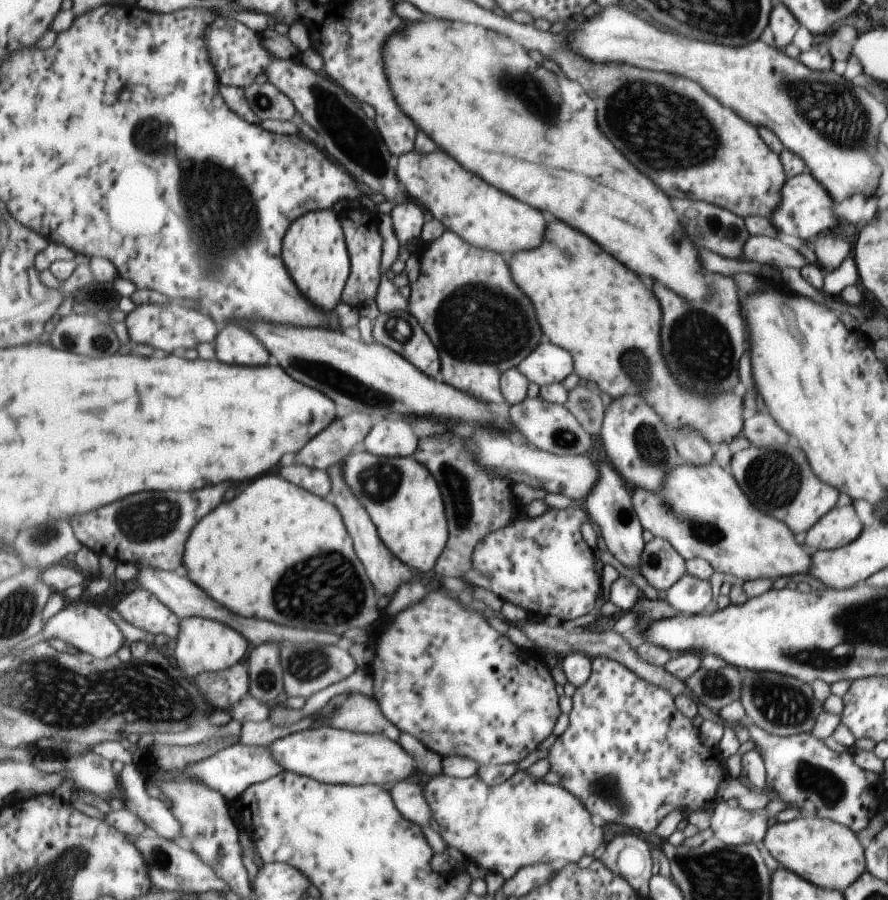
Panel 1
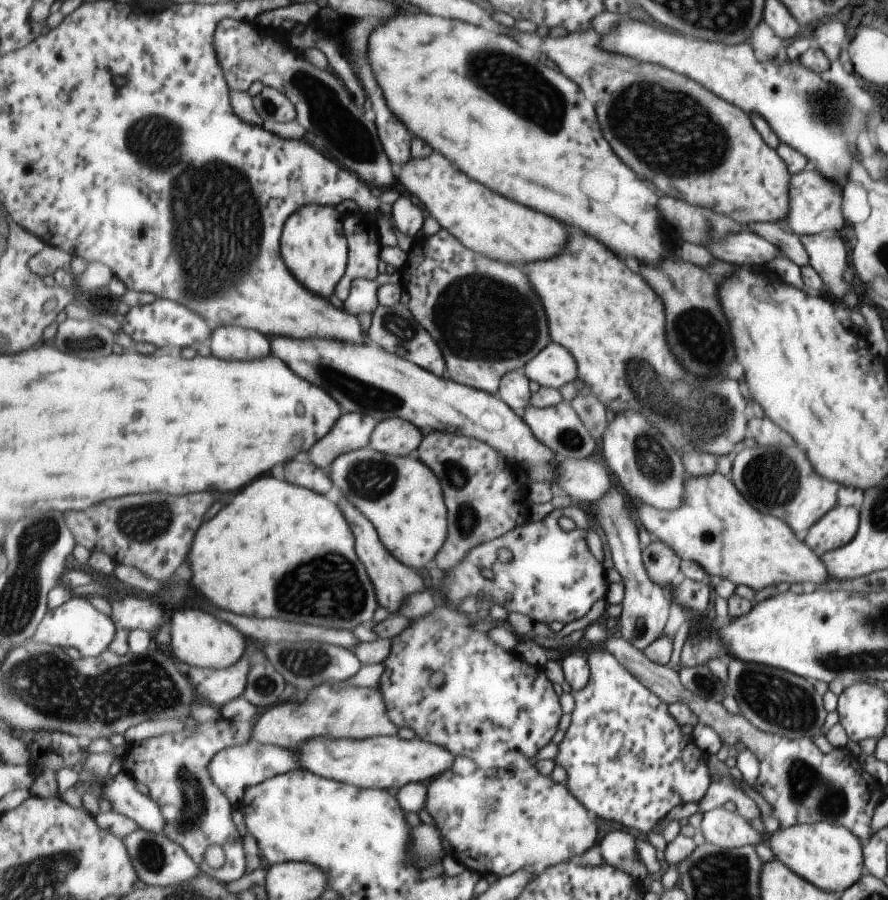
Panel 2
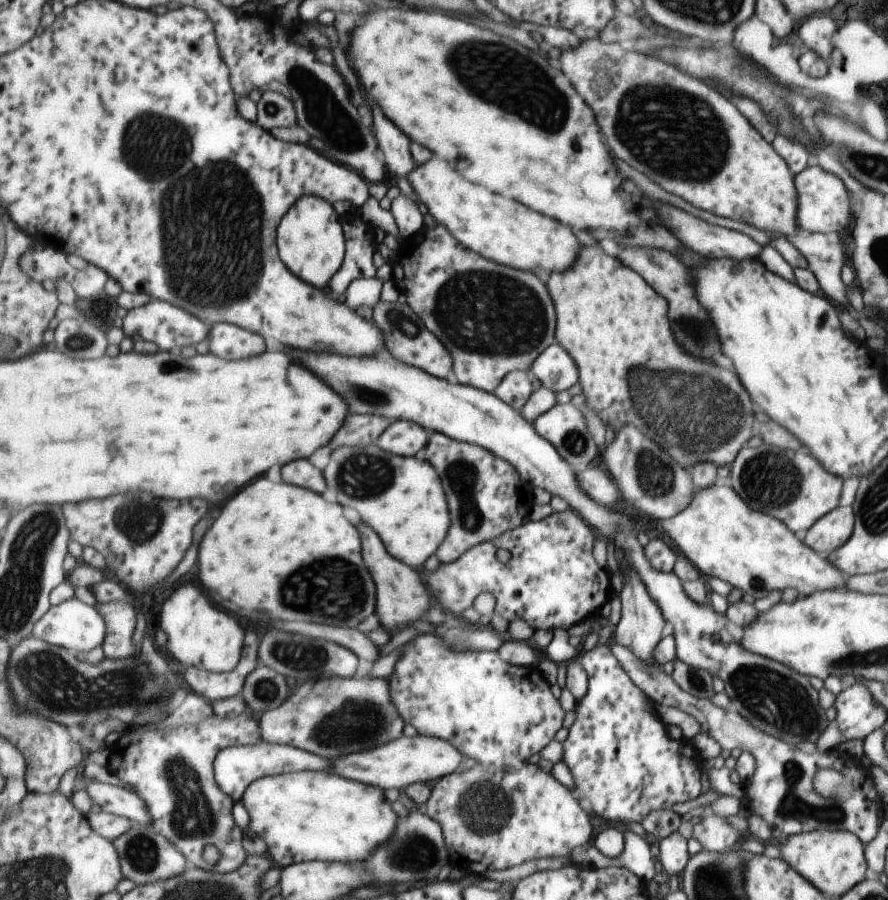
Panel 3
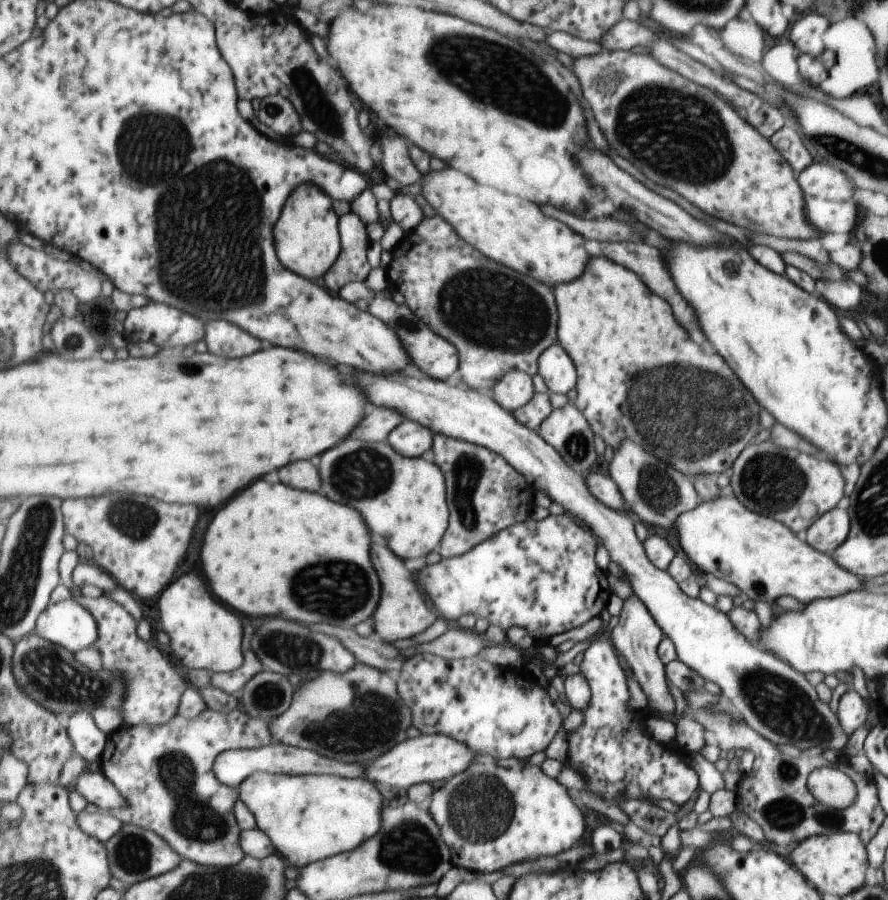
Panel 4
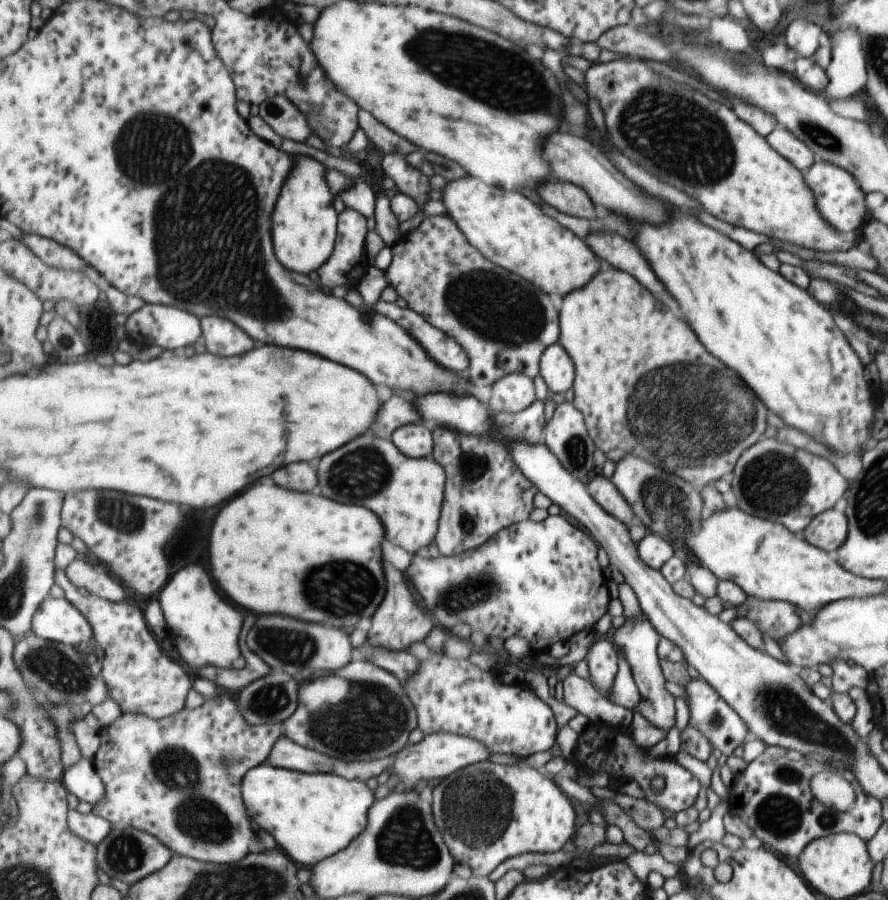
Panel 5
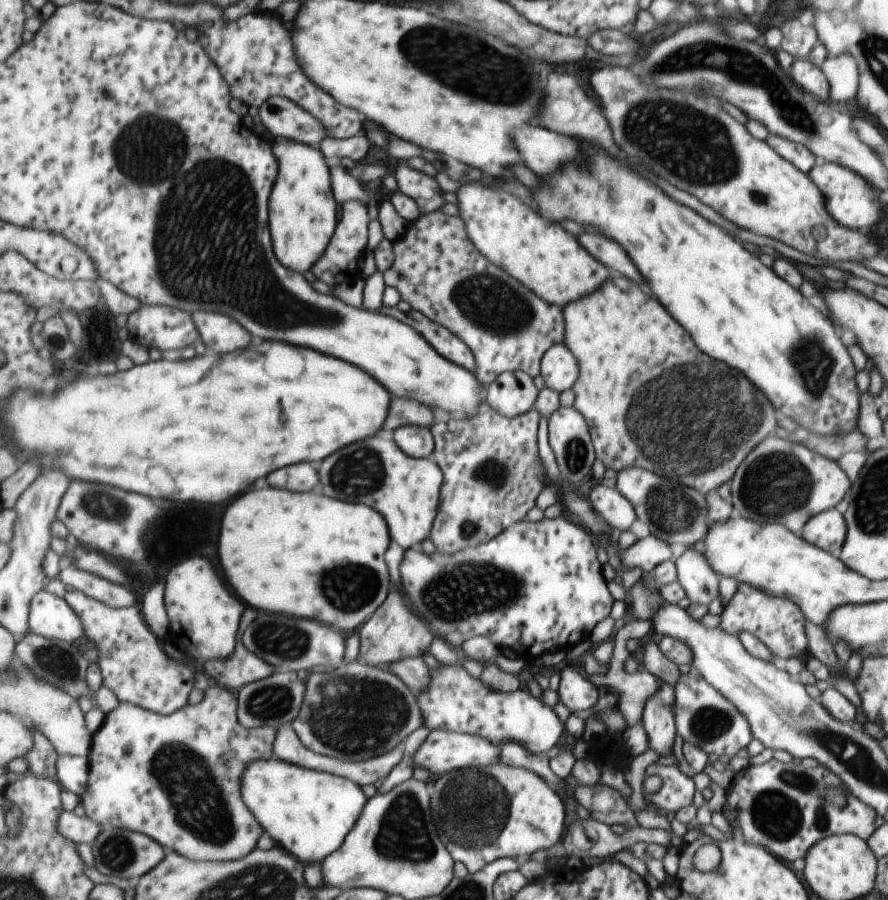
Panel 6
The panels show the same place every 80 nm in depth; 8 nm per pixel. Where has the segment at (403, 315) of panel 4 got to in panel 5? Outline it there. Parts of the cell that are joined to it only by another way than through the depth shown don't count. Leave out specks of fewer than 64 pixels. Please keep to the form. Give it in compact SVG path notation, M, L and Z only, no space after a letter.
M380 300L373 310L404 326L441 366L455 372L470 368L468 352L449 333L434 327L422 314L411 307L397 306Z

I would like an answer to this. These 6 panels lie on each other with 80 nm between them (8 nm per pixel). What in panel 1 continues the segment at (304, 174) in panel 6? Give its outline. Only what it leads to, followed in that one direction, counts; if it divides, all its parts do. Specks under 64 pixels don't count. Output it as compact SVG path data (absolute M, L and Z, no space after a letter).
M334 209L308 212L289 227L284 242L284 261L300 291L322 311L334 312L337 304L343 302L344 288L352 272L342 216Z

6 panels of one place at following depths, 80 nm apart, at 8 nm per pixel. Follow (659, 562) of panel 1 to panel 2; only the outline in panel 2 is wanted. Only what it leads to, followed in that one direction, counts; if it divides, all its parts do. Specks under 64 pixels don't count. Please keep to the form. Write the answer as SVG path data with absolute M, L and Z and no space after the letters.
M659 540L642 548L641 558L648 577L659 588L671 585L671 578L680 569L679 558Z

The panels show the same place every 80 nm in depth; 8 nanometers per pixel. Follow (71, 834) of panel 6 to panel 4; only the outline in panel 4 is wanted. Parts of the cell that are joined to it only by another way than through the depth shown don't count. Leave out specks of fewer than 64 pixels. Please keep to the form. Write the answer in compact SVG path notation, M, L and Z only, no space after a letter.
M98 810L94 814L93 812L77 813L77 822L83 832L87 832L89 836L93 836L103 843L109 842L125 826L123 820L102 810Z

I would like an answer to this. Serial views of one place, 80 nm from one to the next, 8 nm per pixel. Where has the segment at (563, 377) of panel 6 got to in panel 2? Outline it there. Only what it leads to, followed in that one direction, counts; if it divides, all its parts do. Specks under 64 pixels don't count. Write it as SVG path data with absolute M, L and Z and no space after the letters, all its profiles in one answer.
M549 343L533 360L527 362L524 373L541 387L563 388L579 376L576 357L559 343Z

